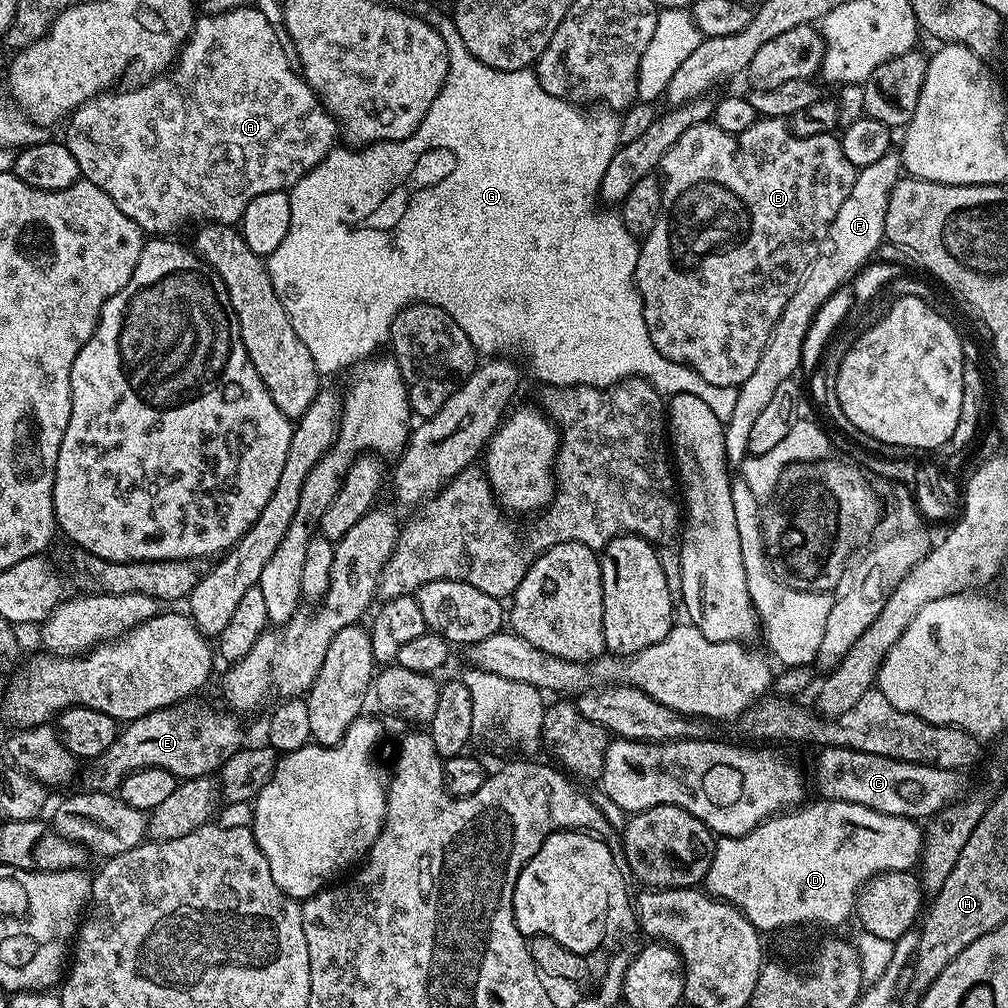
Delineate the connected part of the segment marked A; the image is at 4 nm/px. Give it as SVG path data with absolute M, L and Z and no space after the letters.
M243 6L232 11L205 15L197 24L195 21L187 37L188 44L186 40L178 53L178 59L163 74L141 83L144 84L141 88L132 88L129 92L108 90L93 96L91 100L85 100L70 116L72 125L68 128L66 143L70 154L74 154L74 162L78 162L81 177L106 190L106 194L114 198L114 206L118 206L118 210L122 210L122 214L126 214L126 218L134 221L146 234L172 234L179 224L184 224L187 220L235 225L246 206L251 200L258 198L258 194L291 189L292 185L307 176L311 168L328 157L338 140L338 125L332 113L324 107L303 75L295 67L292 69L288 65L288 56L284 53L283 46L272 37L276 32L275 26L258 9Z

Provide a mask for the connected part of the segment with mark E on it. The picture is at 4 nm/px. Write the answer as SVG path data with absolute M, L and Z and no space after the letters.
M196 702L159 708L142 718L127 721L119 729L116 741L87 761L88 769L79 773L83 791L119 793L124 777L139 768L161 768L181 781L219 773L220 767L242 746L240 724L236 721L239 719L231 711L215 712L204 704L192 703Z

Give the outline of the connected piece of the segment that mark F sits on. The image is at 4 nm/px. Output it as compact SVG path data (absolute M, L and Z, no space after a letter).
M892 150L878 158L878 162L857 171L854 186L850 186L850 194L846 194L846 202L842 202L838 214L834 214L834 222L830 222L830 230L826 230L826 238L822 238L818 254L814 254L814 262L810 262L810 270L806 270L790 302L786 302L762 350L762 358L758 358L758 366L754 366L754 374L750 374L750 378L736 389L734 414L726 418L724 428L724 449L731 467L736 468L744 458L747 459L750 431L754 430L758 414L762 414L770 398L774 398L778 386L801 371L803 342L819 308L835 291L855 278L857 272L869 263L875 248L886 240L886 206L901 177L902 161Z

